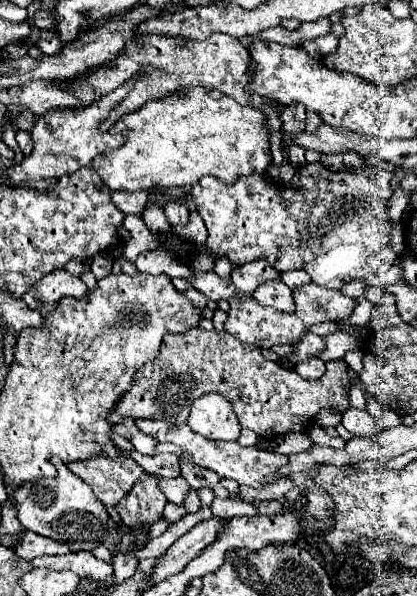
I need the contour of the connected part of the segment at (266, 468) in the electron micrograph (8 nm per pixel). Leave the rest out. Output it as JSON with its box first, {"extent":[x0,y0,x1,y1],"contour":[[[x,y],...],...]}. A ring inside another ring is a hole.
{"extent":[135,420,287,488],"contour":[[[137,420],[135,422],[137,428],[141,428],[145,434],[151,434],[155,436],[159,442],[171,442],[171,444],[177,444],[181,446],[185,452],[191,452],[193,456],[193,462],[199,464],[199,466],[205,466],[213,472],[217,472],[221,478],[231,478],[239,484],[245,484],[245,486],[253,486],[253,488],[259,488],[267,482],[269,474],[275,474],[281,466],[287,464],[287,456],[283,454],[273,454],[273,452],[265,452],[265,450],[259,450],[255,446],[241,446],[239,442],[223,442],[223,440],[207,440],[203,438],[201,434],[193,432],[189,426],[175,426],[171,422],[163,422],[163,420]]]}

